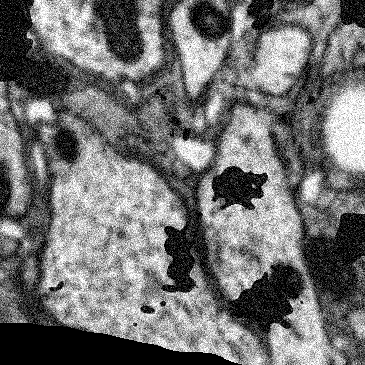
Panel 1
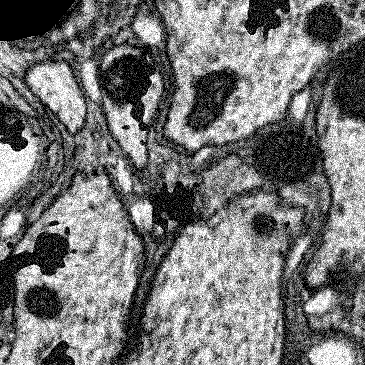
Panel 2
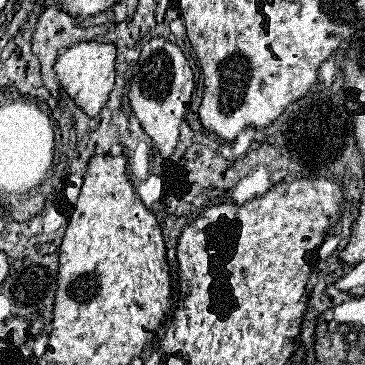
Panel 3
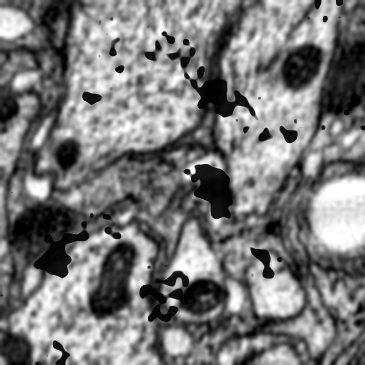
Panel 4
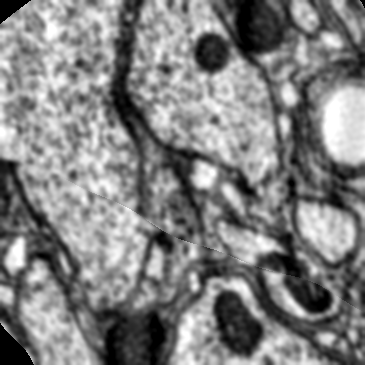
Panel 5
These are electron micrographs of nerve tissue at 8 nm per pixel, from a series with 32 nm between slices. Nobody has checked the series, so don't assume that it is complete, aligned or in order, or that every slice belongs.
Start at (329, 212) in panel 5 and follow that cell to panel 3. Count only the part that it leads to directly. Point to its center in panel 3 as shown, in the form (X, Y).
(86, 70)

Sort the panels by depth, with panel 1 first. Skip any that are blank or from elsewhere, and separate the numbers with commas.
1, 4, 2, 5, 3

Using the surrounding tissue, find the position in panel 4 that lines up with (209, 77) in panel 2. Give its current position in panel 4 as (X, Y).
(115, 307)

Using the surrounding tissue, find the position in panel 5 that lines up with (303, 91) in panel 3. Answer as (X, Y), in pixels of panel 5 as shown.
(169, 364)

